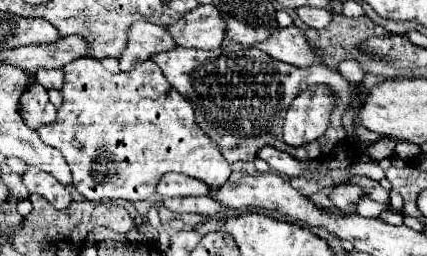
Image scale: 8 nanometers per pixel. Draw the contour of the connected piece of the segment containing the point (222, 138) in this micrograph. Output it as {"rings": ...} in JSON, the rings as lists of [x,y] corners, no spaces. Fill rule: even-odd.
{"rings":[[[223,46],[217,50],[193,50],[193,48],[175,48],[169,52],[159,52],[151,60],[163,70],[163,76],[171,86],[175,86],[193,106],[197,124],[201,130],[215,142],[219,152],[227,162],[235,160],[255,160],[263,146],[273,146],[293,154],[295,158],[327,158],[339,144],[371,146],[383,136],[363,128],[357,118],[359,108],[363,106],[369,90],[385,82],[383,76],[365,74],[361,84],[349,84],[339,72],[319,64],[309,68],[287,66],[263,54],[261,50],[247,50],[245,46]],[[313,84],[329,84],[337,94],[337,108],[331,114],[331,126],[323,138],[305,144],[305,146],[287,146],[283,142],[283,120],[293,102],[293,98]],[[347,110],[353,110],[353,134],[347,134],[341,118]]]}

